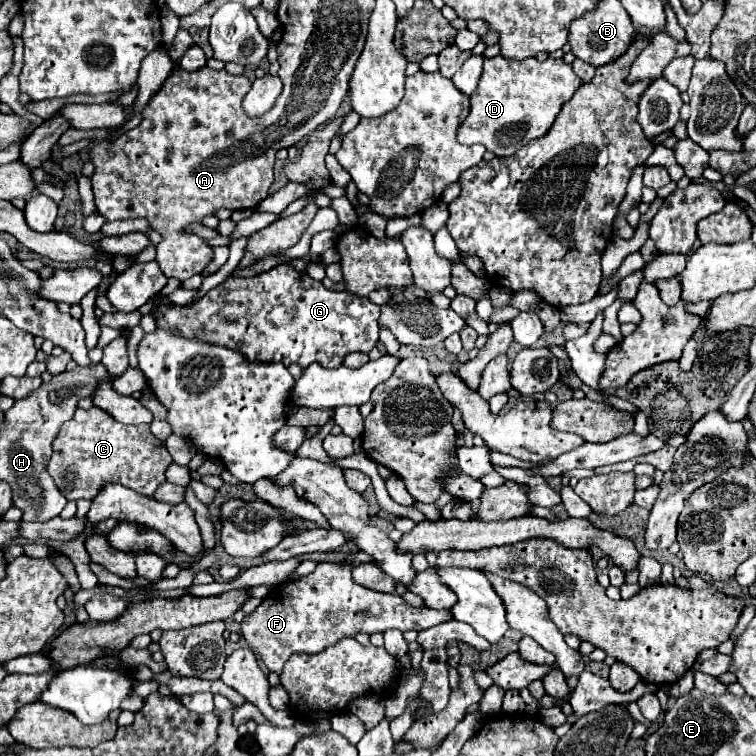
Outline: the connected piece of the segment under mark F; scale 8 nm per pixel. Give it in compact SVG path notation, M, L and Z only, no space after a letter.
M322 562L308 576L296 582L284 582L272 594L268 594L268 598L264 598L264 602L242 622L242 636L262 658L266 668L280 674L284 662L294 652L316 654L336 644L336 640L352 638L358 632L374 634L390 628L398 628L402 632L420 632L452 618L454 616L450 610L414 608L398 594L384 594L356 584L352 580L350 566L346 564Z

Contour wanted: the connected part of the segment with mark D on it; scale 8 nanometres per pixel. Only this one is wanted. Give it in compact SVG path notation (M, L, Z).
M486 58L478 88L470 96L470 112L458 126L456 140L460 144L482 144L488 152L500 158L512 156L518 148L526 146L534 138L544 136L550 130L564 102L572 98L578 86L580 78L564 60L548 58L538 62L536 58Z

